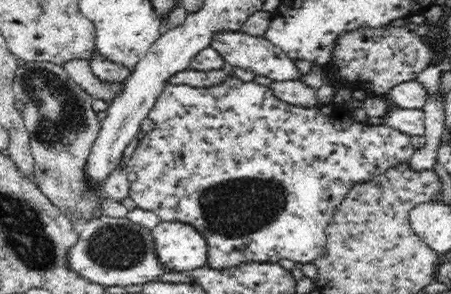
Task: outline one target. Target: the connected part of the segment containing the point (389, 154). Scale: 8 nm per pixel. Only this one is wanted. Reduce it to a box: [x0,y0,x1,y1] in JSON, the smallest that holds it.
[123,75,415,272]

